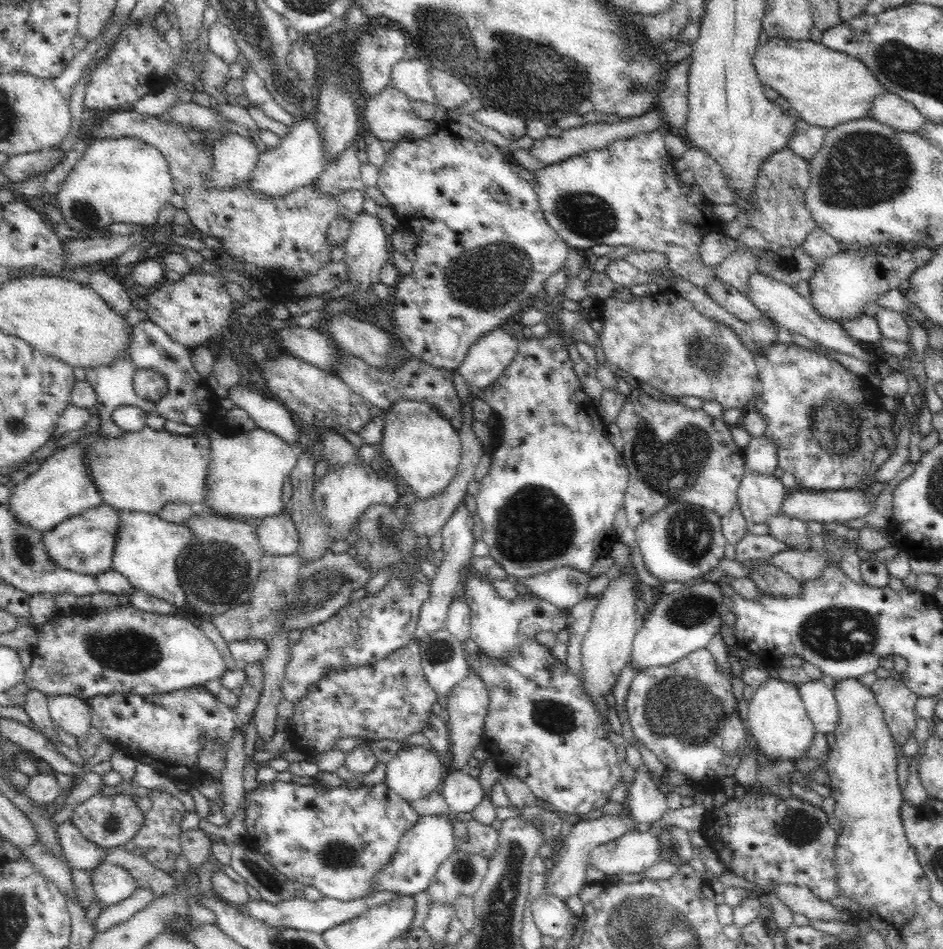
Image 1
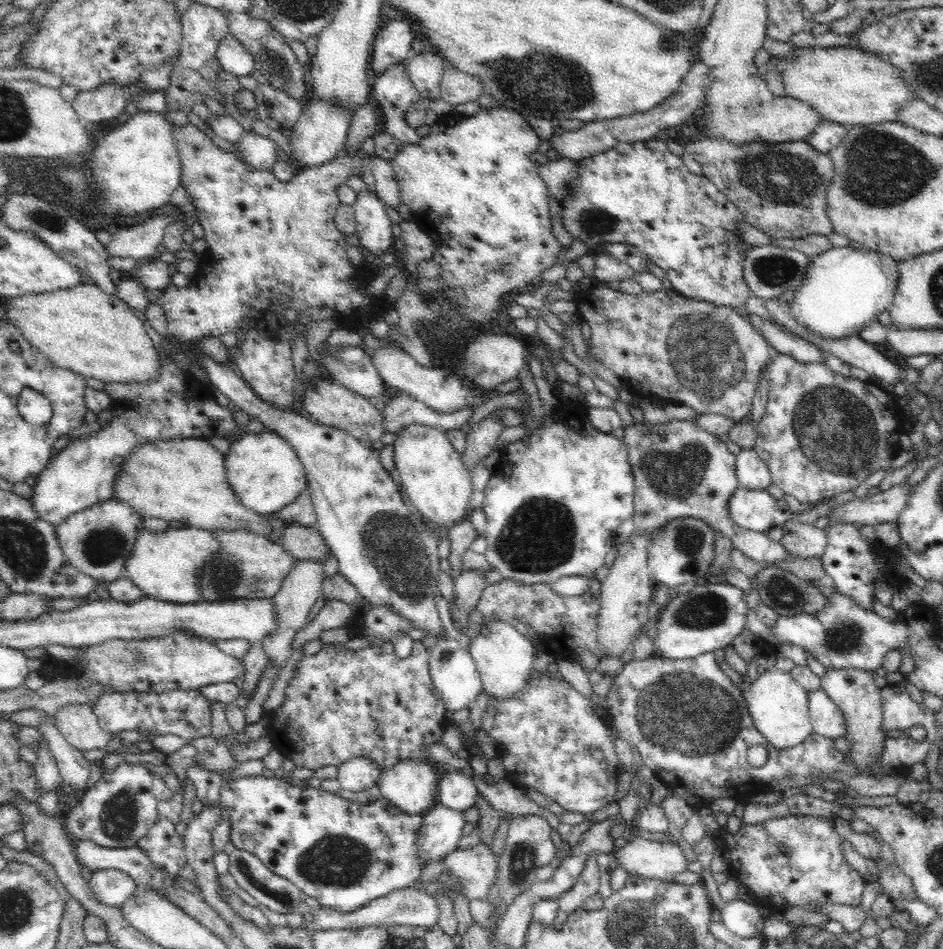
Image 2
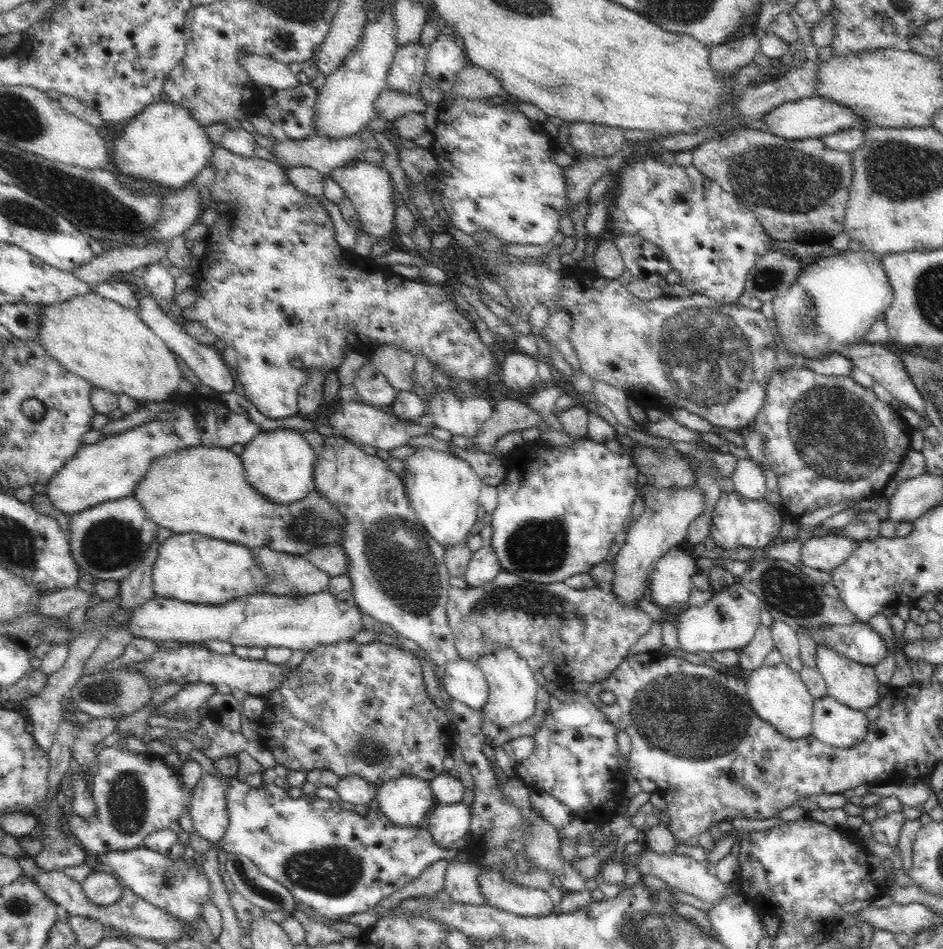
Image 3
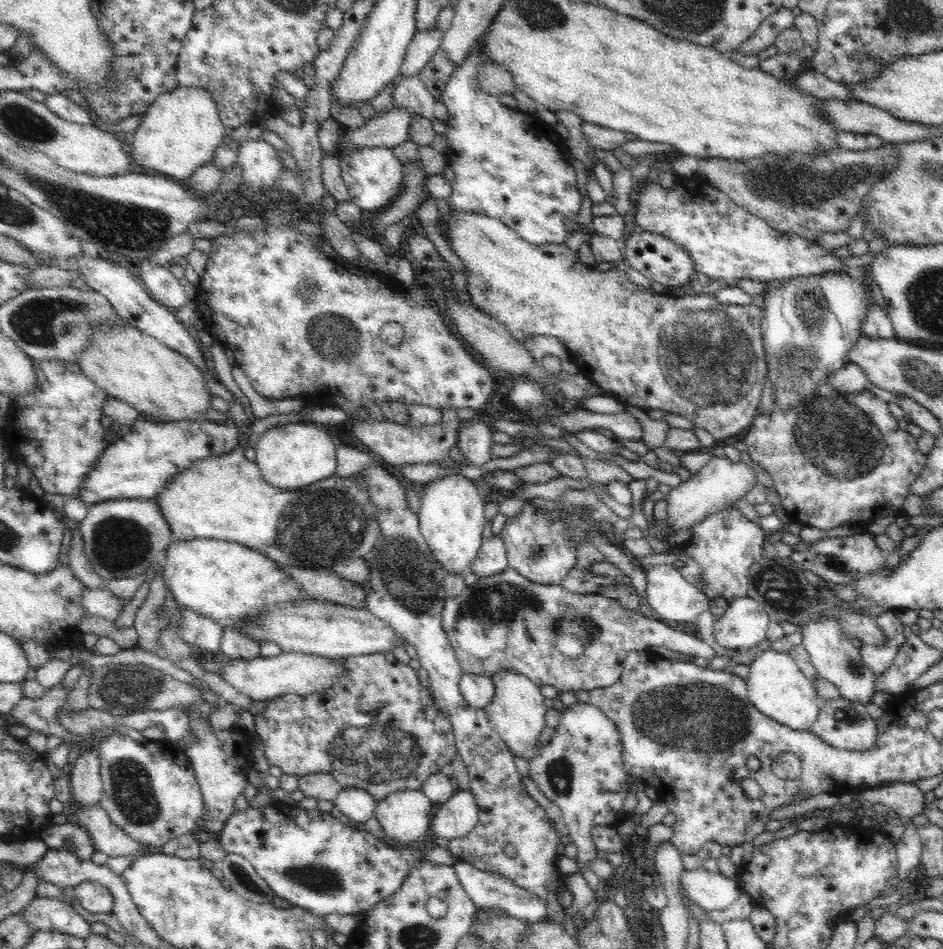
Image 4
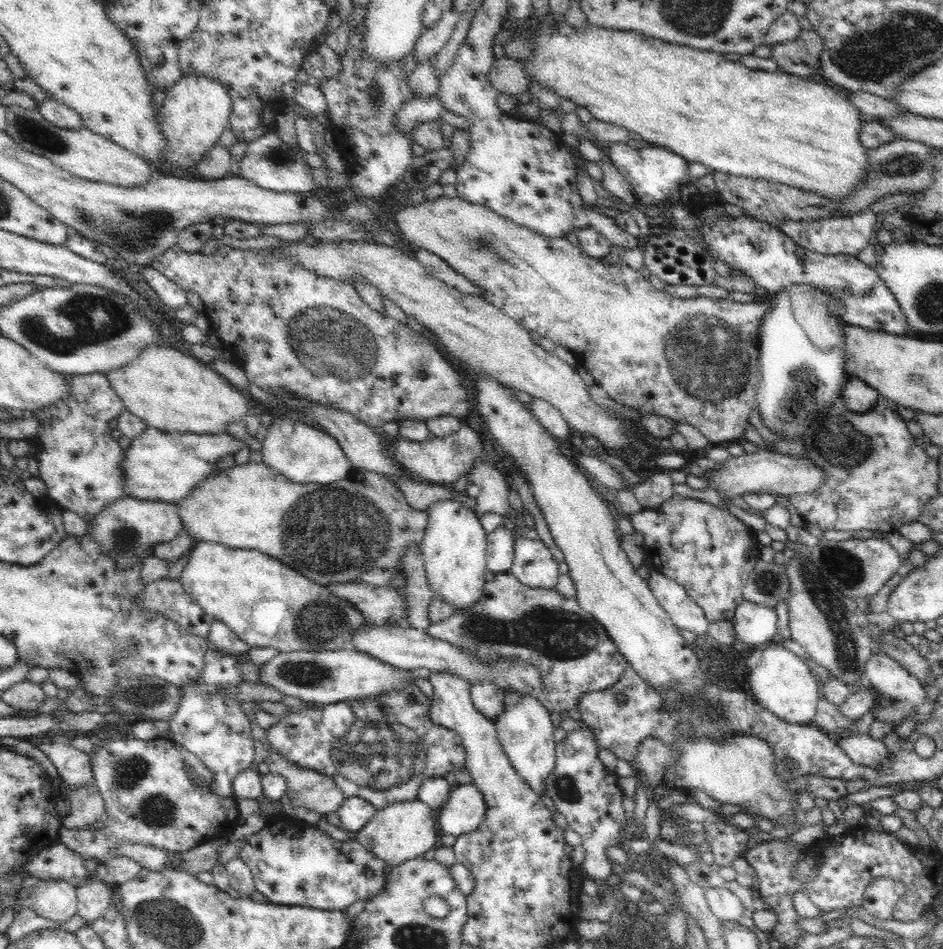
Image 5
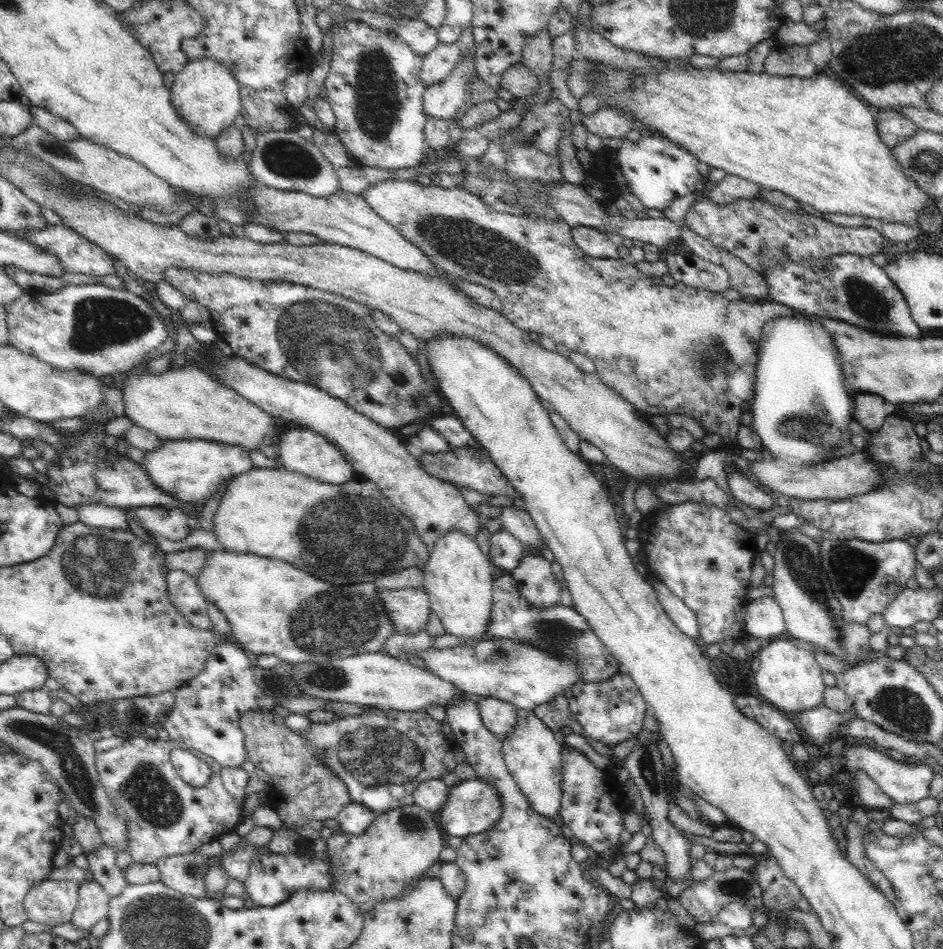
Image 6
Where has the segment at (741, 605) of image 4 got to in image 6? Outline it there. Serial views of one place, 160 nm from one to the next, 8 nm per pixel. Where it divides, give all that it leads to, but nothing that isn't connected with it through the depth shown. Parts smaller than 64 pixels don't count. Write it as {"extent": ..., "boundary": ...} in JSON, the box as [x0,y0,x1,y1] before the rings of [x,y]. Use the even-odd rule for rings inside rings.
{"extent":[746,595,787,640],"boundary":[[[764,595],[748,601],[746,605],[746,635],[756,636],[759,640],[773,640],[787,631],[782,607],[774,596]]]}

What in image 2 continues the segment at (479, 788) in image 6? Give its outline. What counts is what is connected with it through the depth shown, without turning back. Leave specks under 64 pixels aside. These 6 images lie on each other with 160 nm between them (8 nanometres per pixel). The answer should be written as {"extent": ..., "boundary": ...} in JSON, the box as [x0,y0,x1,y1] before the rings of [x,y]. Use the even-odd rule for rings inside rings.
{"extent":[415,803,466,864],"boundary":[[[440,803],[422,815],[415,848],[423,864],[430,864],[431,861],[440,860],[456,849],[466,821],[462,811],[452,810]]]}

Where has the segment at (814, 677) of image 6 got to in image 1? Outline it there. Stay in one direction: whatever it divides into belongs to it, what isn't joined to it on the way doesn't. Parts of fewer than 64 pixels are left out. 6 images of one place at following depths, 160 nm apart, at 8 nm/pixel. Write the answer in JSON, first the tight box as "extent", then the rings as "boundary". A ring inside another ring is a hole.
{"extent":[748,677,816,760],"boundary":[[[770,677],[758,689],[749,691],[748,728],[757,746],[770,760],[796,760],[810,748],[816,734],[815,727],[808,717],[799,688],[782,679]]]}

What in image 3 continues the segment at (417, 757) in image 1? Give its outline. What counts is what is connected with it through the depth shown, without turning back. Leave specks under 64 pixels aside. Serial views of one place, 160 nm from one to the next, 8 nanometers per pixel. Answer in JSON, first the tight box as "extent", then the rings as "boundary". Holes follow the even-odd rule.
{"extent":[376,776,435,828],"boundary":[[[400,776],[376,789],[379,811],[391,823],[402,828],[425,824],[427,814],[435,807],[429,782],[417,776]]]}

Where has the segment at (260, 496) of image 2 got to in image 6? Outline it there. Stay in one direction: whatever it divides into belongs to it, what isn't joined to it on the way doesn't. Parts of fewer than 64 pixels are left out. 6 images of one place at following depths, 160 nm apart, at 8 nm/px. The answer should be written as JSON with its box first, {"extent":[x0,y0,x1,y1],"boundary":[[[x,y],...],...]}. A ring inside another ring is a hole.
{"extent":[276,427,355,484],"boundary":[[[288,427],[283,429],[283,433],[279,439],[279,459],[276,460],[278,467],[300,472],[310,478],[315,478],[320,482],[328,482],[330,484],[344,484],[344,482],[350,480],[355,475],[353,466],[338,451],[338,448],[332,445],[331,442],[328,442],[328,439],[324,438],[324,436],[313,430]]]}

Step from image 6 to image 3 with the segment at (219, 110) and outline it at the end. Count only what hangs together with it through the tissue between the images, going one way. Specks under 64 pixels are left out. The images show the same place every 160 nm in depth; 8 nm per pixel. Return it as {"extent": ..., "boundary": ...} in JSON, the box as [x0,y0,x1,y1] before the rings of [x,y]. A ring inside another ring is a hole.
{"extent":[112,100,218,188],"boundary":[[[158,100],[131,118],[122,135],[113,140],[112,168],[118,168],[120,174],[150,180],[164,188],[183,188],[209,166],[209,158],[218,147],[206,134],[205,127],[193,118],[189,108],[169,100]]]}

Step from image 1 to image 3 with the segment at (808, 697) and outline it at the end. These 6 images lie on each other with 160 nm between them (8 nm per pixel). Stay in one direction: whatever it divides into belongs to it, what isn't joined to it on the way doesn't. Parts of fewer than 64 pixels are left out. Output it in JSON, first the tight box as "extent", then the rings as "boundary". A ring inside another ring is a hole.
{"extent":[813,696,870,748],"boundary":[[[832,696],[814,700],[813,735],[820,742],[850,748],[868,736],[870,722],[864,711],[856,711]]]}

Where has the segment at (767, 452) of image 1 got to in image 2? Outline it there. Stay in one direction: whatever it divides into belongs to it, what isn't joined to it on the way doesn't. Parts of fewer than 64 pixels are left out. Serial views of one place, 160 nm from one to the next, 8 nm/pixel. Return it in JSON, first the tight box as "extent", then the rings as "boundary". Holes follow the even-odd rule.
{"extent":[735,450,772,490],"boundary":[[[741,450],[735,456],[736,479],[738,479],[738,486],[748,490],[764,489],[772,484],[770,469],[766,463],[758,457],[755,450]]]}

